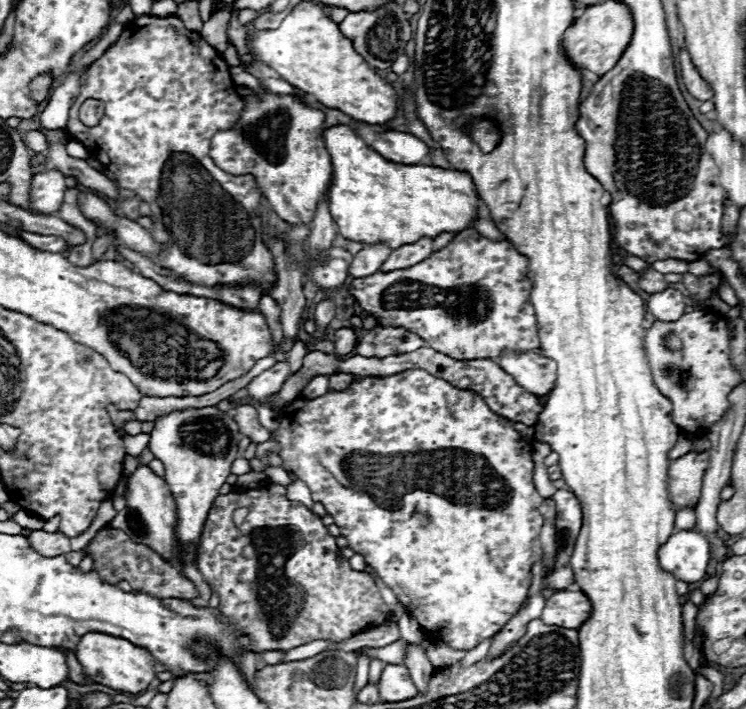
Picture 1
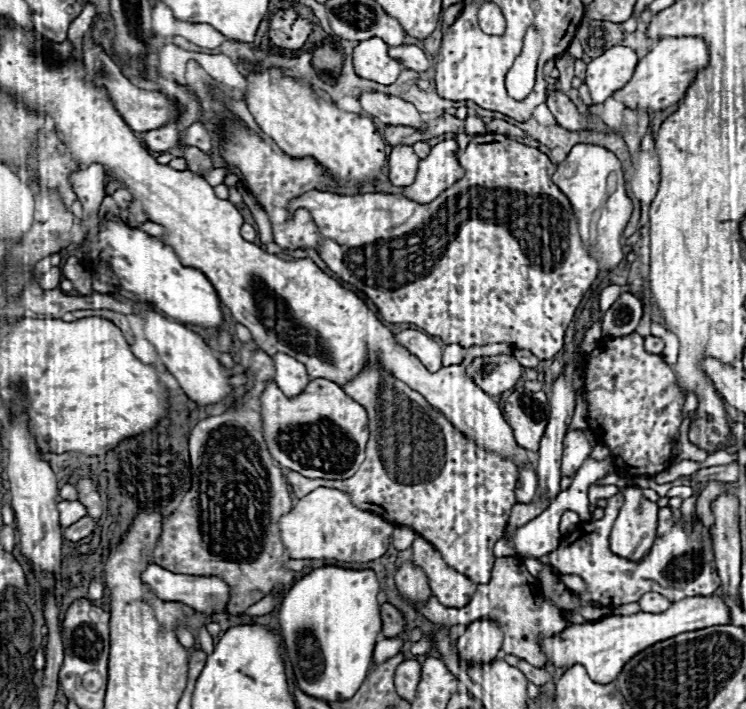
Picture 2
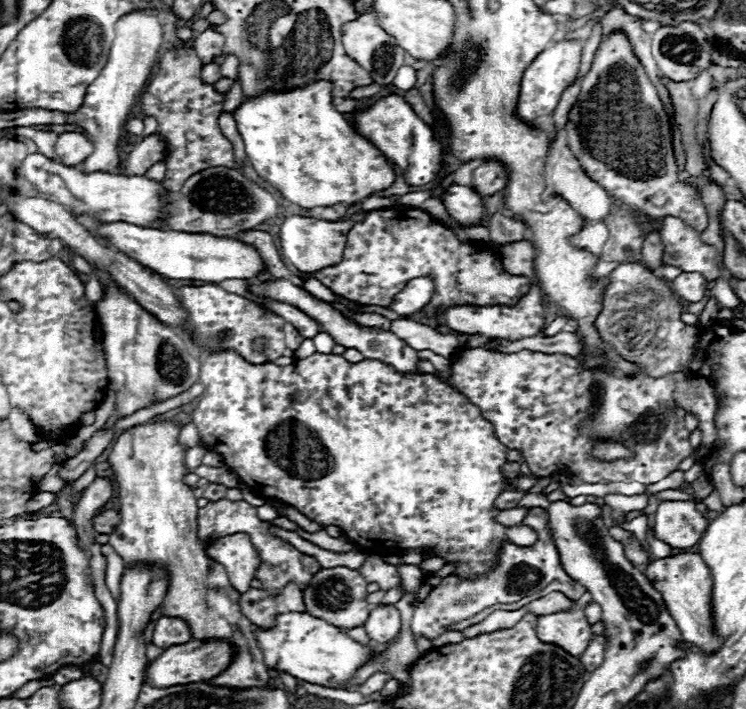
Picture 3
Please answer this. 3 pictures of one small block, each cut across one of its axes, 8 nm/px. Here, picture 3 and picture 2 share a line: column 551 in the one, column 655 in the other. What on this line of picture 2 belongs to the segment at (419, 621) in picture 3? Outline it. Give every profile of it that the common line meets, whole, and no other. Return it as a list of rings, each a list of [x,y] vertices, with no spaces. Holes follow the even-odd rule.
[[[620,492],[612,496],[608,500],[606,514],[602,520],[580,524],[578,530],[574,530],[572,534],[560,540],[560,546],[552,550],[552,554],[538,558],[542,564],[550,564],[556,572],[576,574],[586,582],[586,594],[580,596],[580,604],[622,606],[622,604],[638,602],[646,592],[658,592],[668,600],[678,602],[680,598],[690,598],[692,594],[714,594],[718,590],[720,578],[716,574],[716,566],[712,558],[714,554],[712,554],[710,530],[702,526],[702,522],[696,522],[694,528],[684,526],[682,522],[674,524],[672,511],[668,506],[659,509],[657,537],[660,538],[654,540],[650,554],[646,554],[640,562],[632,562],[612,554],[608,548],[608,536],[618,516],[618,510],[622,506],[622,500],[624,498]],[[670,522],[672,522],[672,530],[666,531]],[[702,532],[706,534],[706,542],[700,540]]]

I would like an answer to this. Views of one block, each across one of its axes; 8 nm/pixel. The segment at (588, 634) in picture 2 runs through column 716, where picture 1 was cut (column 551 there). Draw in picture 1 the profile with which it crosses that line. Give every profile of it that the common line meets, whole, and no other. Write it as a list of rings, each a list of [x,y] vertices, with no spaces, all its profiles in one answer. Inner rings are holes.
[[[560,590],[546,600],[542,622],[548,626],[580,628],[592,614],[592,602],[582,590]]]

